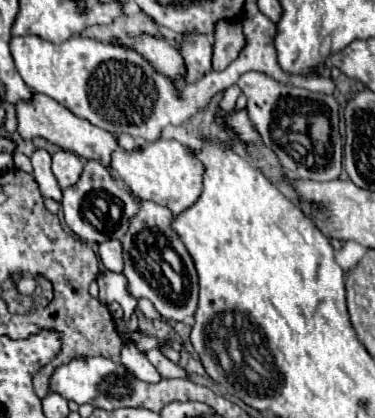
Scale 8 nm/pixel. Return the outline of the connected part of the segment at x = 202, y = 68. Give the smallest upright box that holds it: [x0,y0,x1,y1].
[178,32,212,84]

